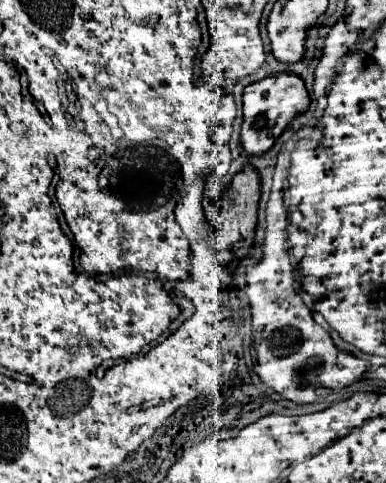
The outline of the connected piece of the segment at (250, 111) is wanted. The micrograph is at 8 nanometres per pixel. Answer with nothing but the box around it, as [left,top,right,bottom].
[240,73,310,155]

